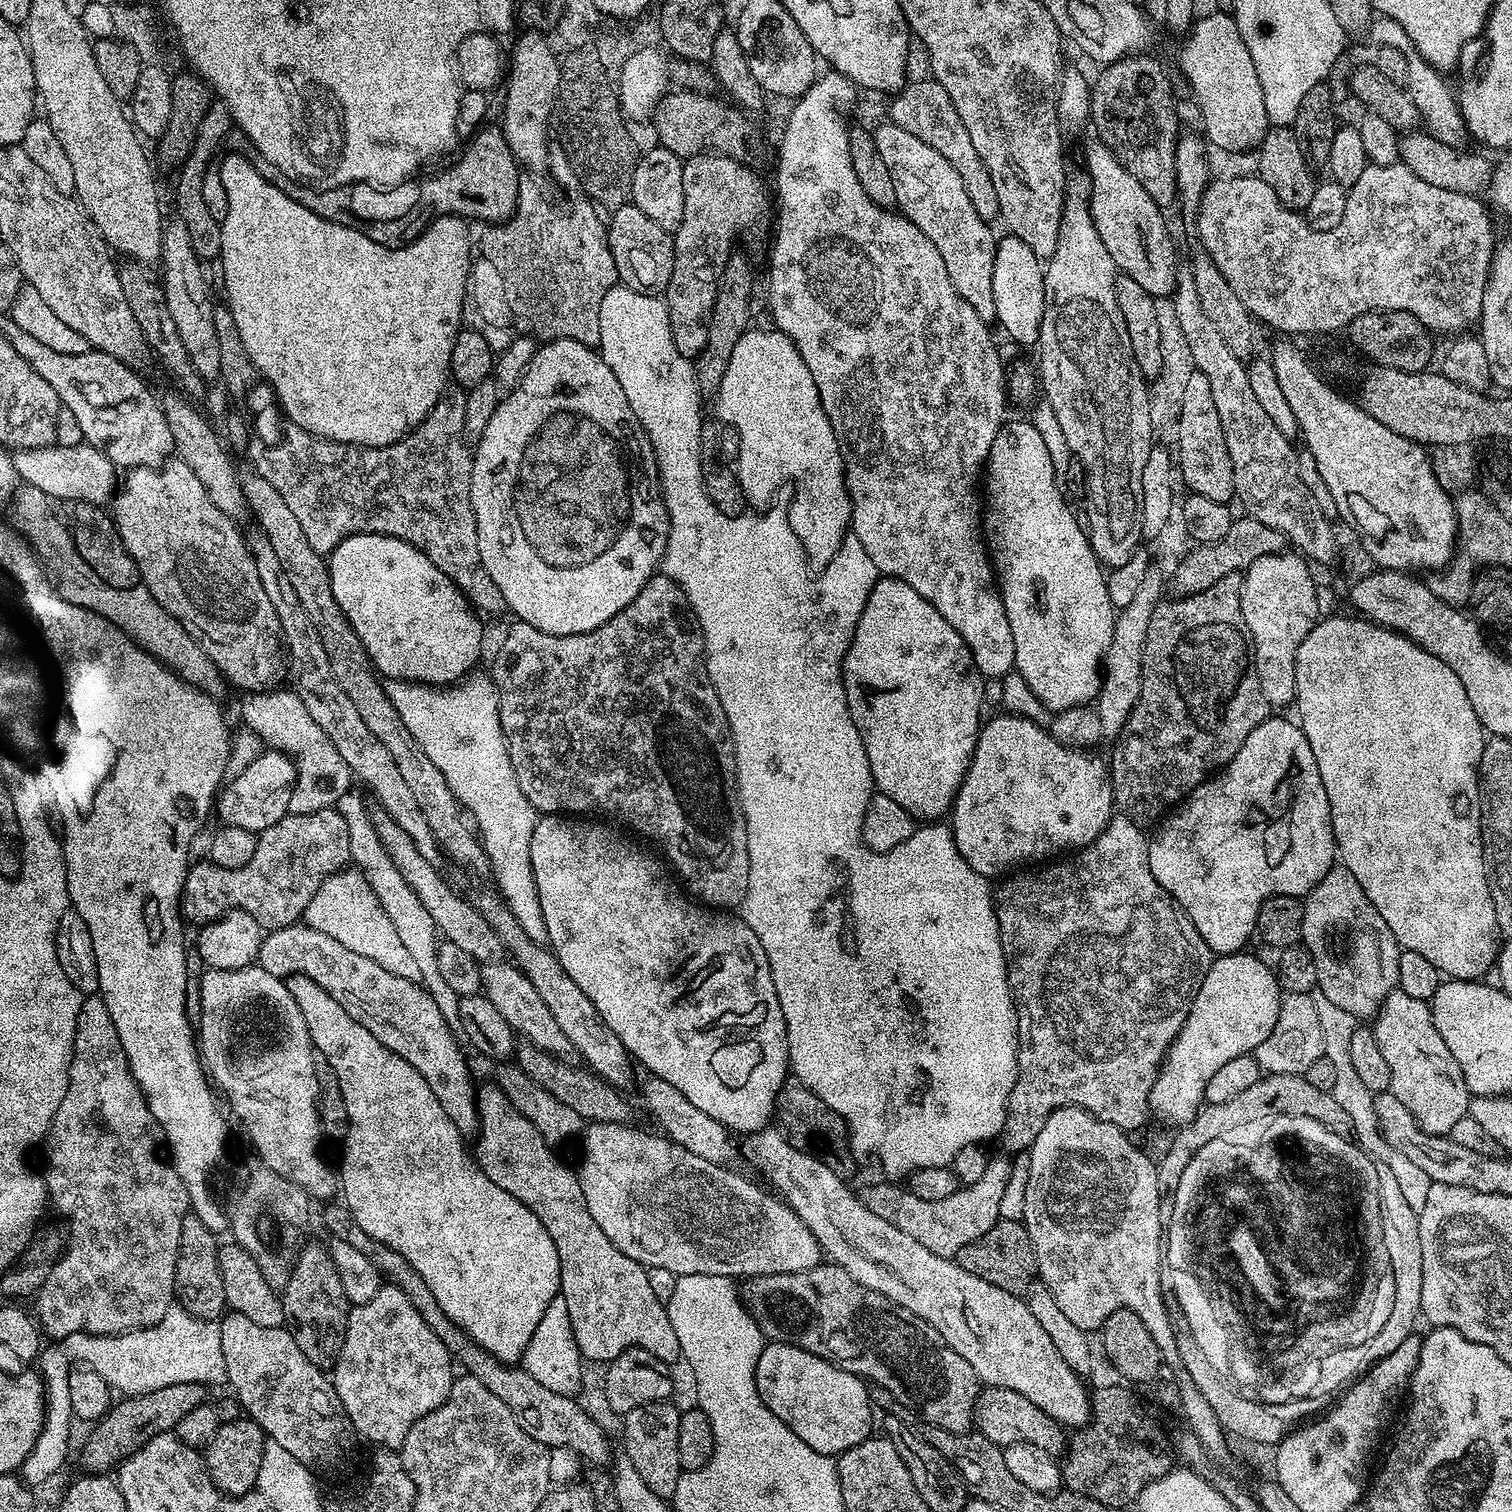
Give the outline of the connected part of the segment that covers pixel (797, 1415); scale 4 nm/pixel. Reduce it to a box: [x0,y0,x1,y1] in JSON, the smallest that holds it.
[756,1343,874,1458]

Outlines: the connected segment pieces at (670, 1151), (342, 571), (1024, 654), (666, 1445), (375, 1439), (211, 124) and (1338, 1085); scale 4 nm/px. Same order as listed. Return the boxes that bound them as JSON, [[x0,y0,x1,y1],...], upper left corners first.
[[578,1123,822,1278],[327,534,484,686],[982,418,1117,714],[623,1402,682,1498],[330,1283,454,1450],[176,102,233,261],[1311,990,1386,1154]]

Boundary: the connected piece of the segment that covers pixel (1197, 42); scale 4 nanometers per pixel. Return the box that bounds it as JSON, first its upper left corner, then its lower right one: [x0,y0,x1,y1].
[1180,10,1270,152]

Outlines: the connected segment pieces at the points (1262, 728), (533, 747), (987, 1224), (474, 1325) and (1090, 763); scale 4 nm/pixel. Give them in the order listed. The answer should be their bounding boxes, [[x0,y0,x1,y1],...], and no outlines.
[[1148,718,1338,954],[490,574,750,910],[862,1159,1014,1257],[286,976,560,1365],[950,715,1114,878]]

